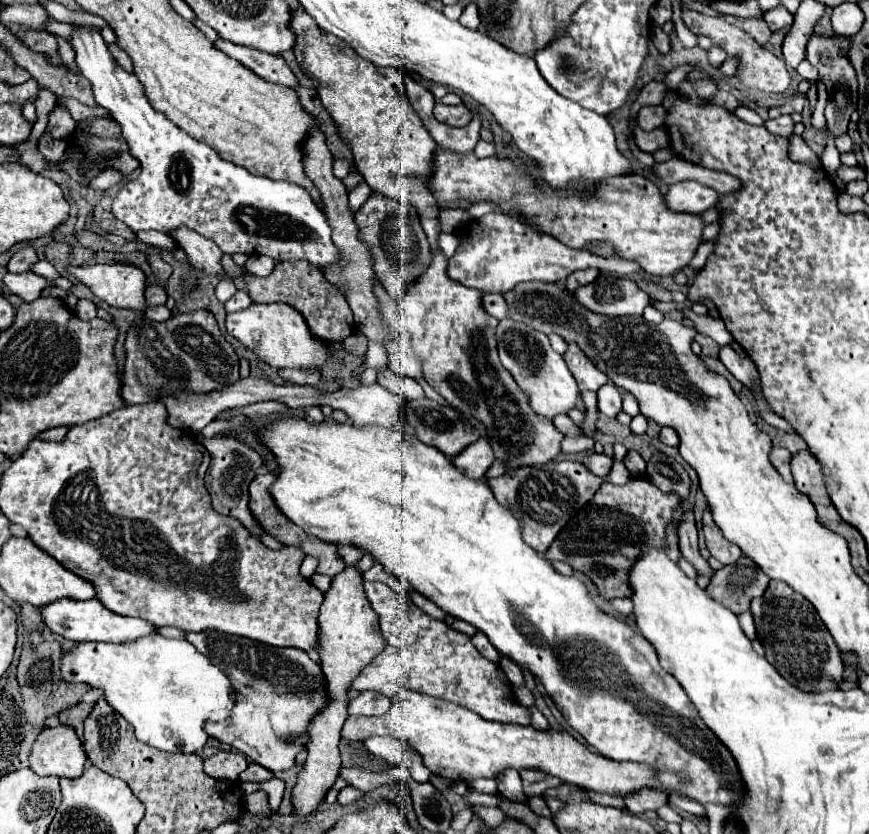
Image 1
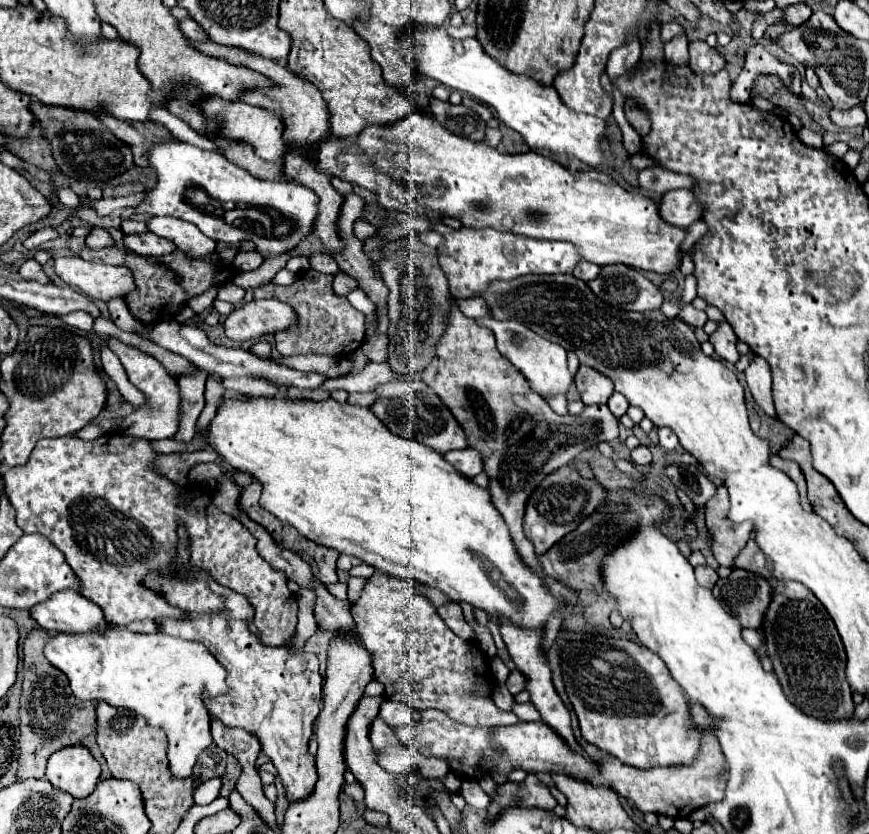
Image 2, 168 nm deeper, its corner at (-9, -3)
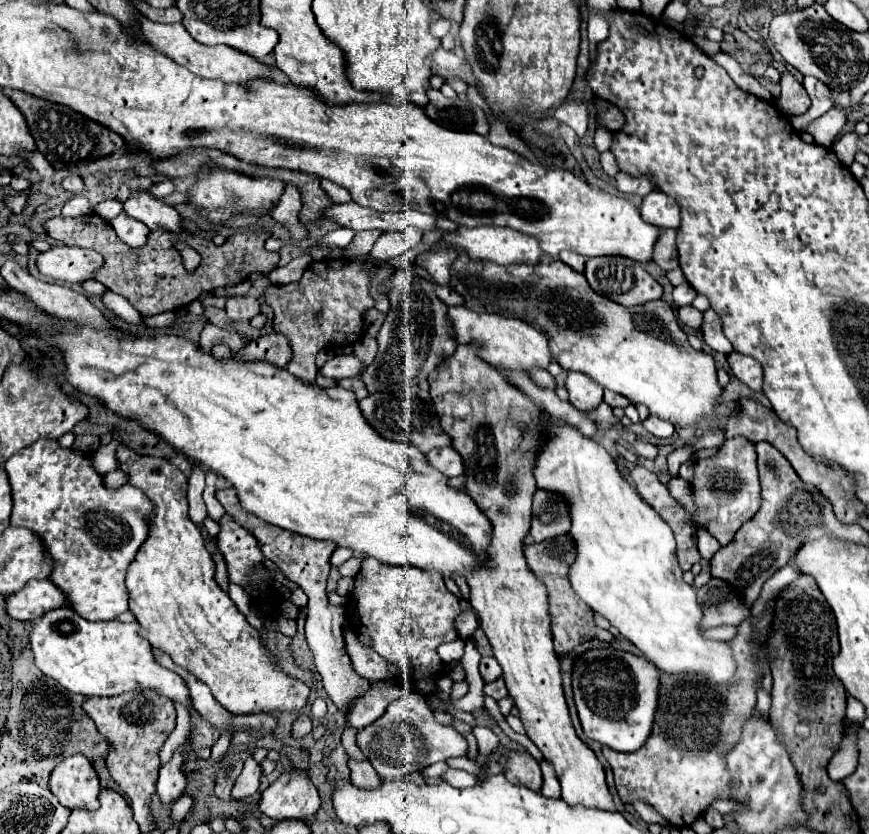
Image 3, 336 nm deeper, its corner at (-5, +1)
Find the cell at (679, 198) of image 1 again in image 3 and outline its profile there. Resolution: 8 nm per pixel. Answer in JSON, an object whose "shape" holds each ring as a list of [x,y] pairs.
{"shape":[[[652,190],[644,196],[640,206],[640,216],[644,222],[658,228],[678,228],[680,226],[680,208],[672,196],[666,196],[660,190]]]}

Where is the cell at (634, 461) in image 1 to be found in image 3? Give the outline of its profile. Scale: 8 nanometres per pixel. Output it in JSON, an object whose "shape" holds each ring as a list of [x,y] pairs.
{"shape":[[[638,440],[634,443],[633,449],[638,456],[642,456],[646,459],[653,459],[657,456],[657,447],[642,440]]]}

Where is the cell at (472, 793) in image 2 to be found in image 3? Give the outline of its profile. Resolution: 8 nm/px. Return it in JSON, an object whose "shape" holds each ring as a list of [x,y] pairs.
{"shape":[[[448,768],[442,774],[442,780],[446,780],[448,784],[452,784],[454,788],[470,788],[470,786],[476,784],[476,778],[474,776],[470,776],[464,770],[454,770],[454,768]]]}

